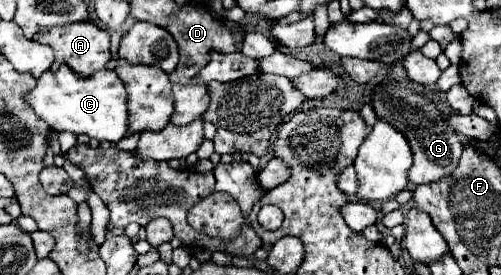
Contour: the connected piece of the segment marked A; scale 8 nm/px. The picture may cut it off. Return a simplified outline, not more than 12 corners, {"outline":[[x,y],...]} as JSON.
{"outline":[[95,21],[37,33],[55,53],[89,77],[111,59],[109,33]]}

